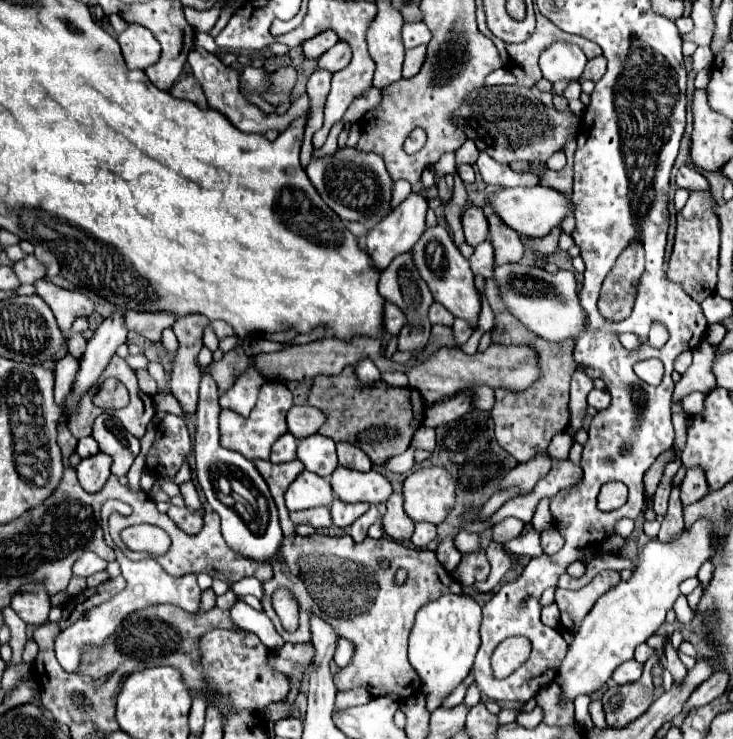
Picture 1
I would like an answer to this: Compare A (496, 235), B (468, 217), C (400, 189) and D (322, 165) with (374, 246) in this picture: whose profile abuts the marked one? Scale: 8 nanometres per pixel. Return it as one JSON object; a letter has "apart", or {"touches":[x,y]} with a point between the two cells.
{"A":"apart","B":"apart","C":{"touches":[401,202]},"D":{"touches":[380,221]}}

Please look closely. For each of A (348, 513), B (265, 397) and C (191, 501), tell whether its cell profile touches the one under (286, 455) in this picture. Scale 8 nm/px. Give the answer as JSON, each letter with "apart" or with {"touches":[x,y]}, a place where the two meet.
{"A":"apart","B":{"touches":[273,444]},"C":"apart"}

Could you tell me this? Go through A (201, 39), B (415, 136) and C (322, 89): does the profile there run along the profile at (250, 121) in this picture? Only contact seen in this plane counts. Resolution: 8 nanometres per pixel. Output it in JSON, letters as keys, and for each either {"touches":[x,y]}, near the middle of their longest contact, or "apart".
{"A":{"touches":[205,50]},"B":"apart","C":{"touches":[309,101]}}

